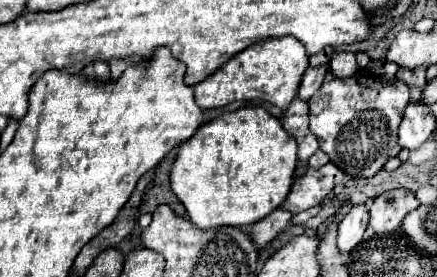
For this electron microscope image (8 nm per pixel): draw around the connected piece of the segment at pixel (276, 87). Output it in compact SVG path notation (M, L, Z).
M293 36L269 38L243 50L225 66L221 66L215 74L199 82L195 86L195 100L203 110L223 108L235 100L263 100L279 106L281 110L287 110L293 98L297 96L301 76L307 70L307 66L309 56L297 38Z

